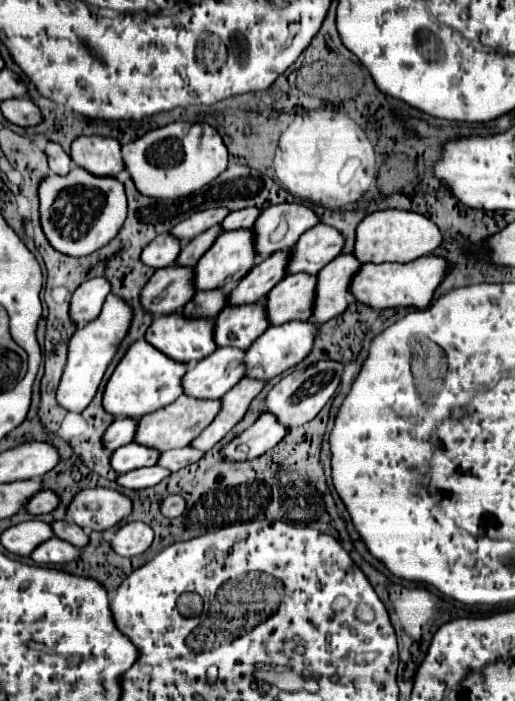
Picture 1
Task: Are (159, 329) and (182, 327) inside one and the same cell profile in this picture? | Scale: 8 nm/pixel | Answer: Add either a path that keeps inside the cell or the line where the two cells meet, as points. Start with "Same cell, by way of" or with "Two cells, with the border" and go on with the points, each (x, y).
Same cell, by way of (170, 323)

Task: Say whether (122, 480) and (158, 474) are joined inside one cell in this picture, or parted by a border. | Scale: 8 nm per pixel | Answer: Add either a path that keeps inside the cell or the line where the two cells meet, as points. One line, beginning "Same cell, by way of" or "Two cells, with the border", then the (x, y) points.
Same cell, by way of (140, 481)

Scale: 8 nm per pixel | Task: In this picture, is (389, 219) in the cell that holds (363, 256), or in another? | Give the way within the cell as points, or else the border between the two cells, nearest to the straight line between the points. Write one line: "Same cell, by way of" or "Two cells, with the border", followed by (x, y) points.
Same cell, by way of (375, 223)

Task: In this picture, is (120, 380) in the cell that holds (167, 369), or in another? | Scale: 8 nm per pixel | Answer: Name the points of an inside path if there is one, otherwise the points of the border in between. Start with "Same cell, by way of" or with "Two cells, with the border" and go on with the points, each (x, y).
Same cell, by way of (167, 368)

